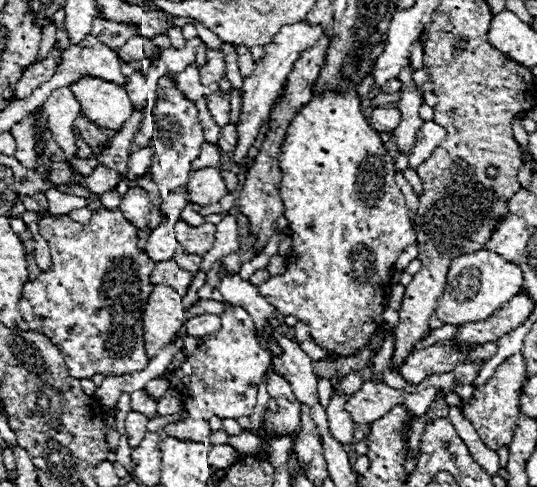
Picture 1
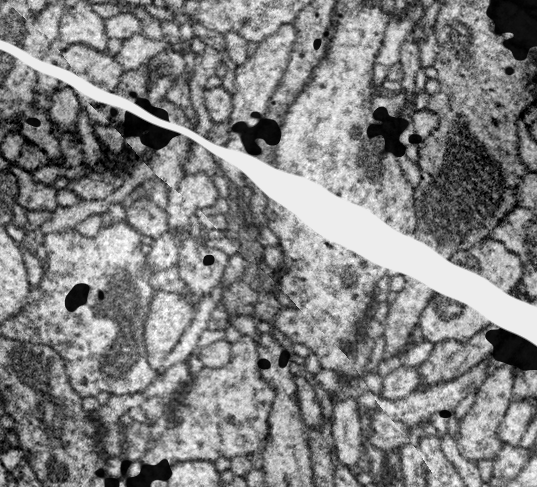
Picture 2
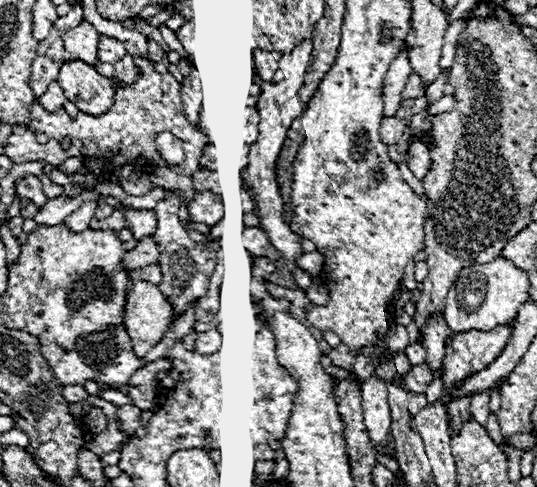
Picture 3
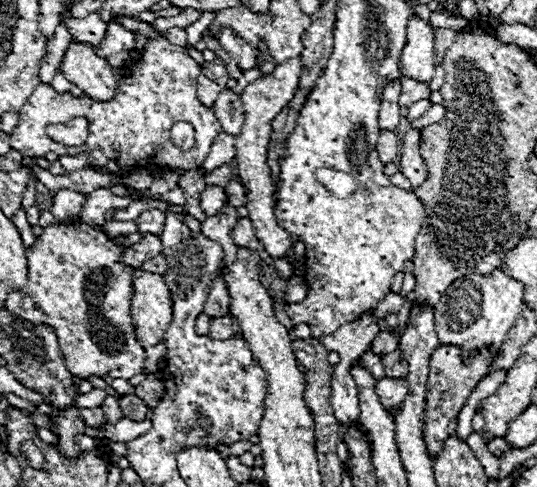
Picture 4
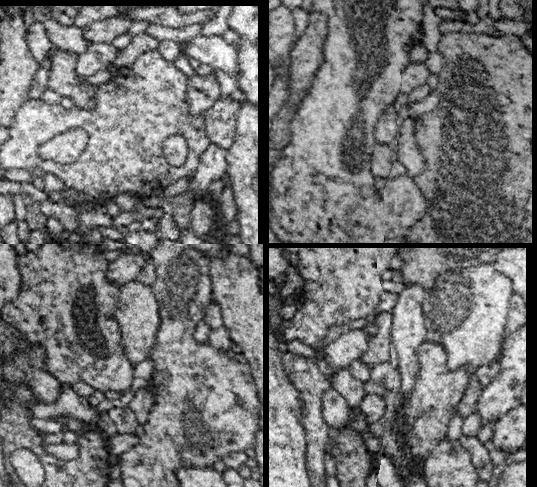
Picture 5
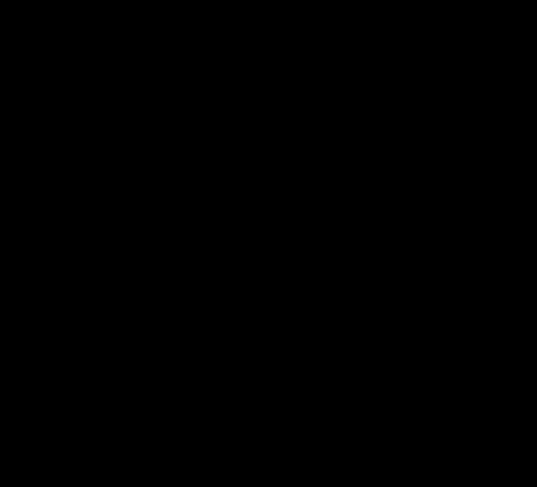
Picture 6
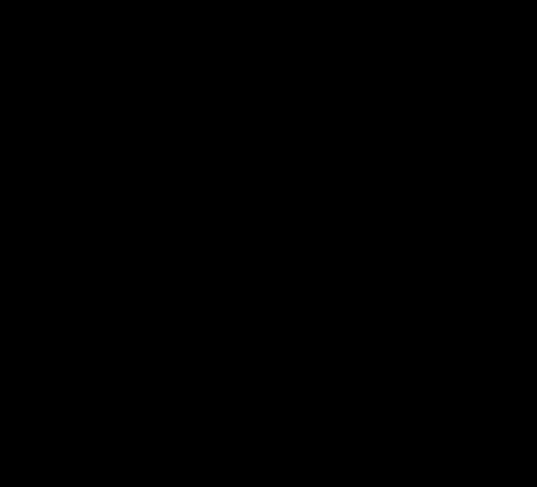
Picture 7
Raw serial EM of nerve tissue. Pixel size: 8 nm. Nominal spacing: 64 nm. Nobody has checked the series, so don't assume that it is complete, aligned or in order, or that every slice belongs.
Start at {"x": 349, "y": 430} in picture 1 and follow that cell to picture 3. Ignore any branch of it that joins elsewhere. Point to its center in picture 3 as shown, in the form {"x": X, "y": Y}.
{"x": 375, "y": 394}

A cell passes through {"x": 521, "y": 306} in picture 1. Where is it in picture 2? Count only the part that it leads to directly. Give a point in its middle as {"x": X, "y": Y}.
{"x": 450, "y": 358}

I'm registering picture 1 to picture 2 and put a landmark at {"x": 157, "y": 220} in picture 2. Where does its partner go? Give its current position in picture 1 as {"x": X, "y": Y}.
{"x": 151, "y": 218}

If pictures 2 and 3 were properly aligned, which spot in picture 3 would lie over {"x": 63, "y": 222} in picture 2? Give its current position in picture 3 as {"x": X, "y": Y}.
{"x": 48, "y": 210}

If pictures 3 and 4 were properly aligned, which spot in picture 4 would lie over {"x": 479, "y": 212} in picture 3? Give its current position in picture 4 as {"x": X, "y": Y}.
{"x": 473, "y": 222}

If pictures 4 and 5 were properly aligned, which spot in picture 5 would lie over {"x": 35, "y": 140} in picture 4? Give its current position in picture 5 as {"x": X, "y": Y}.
{"x": 24, "y": 156}

